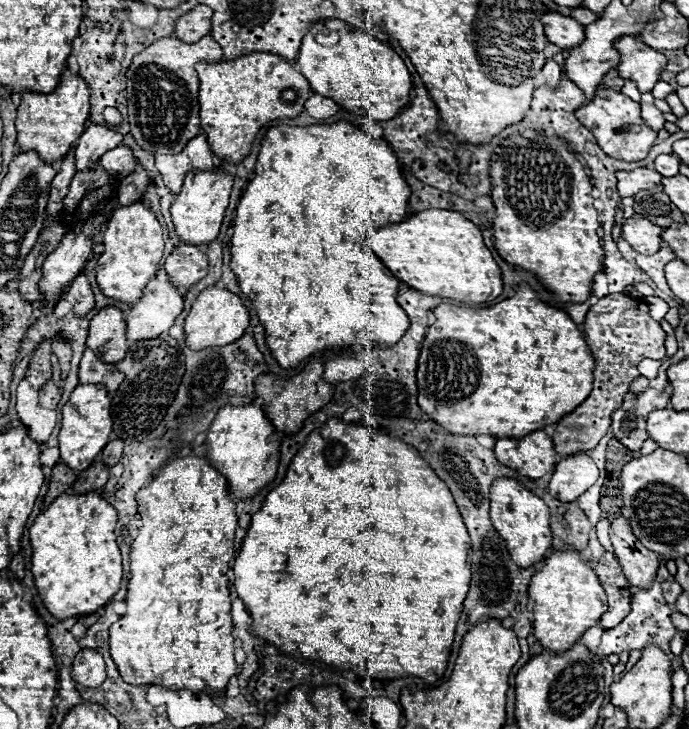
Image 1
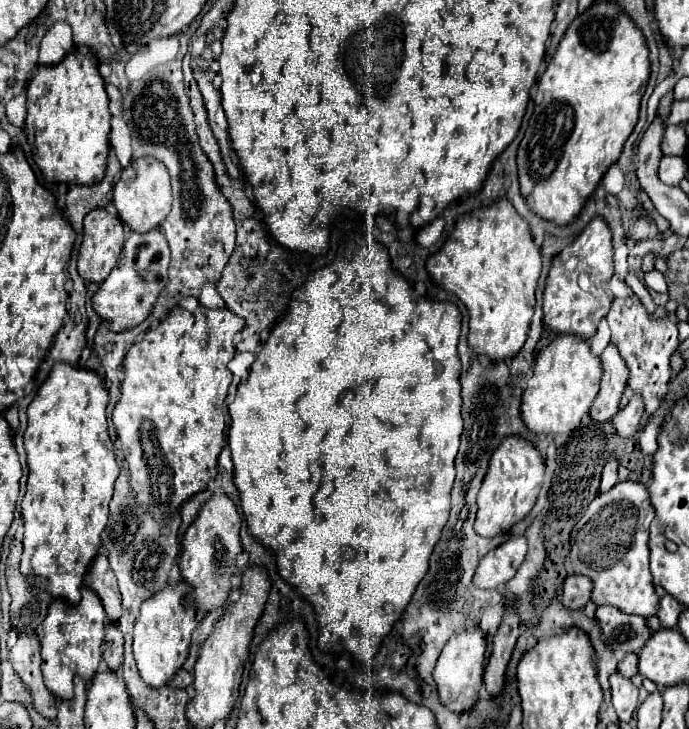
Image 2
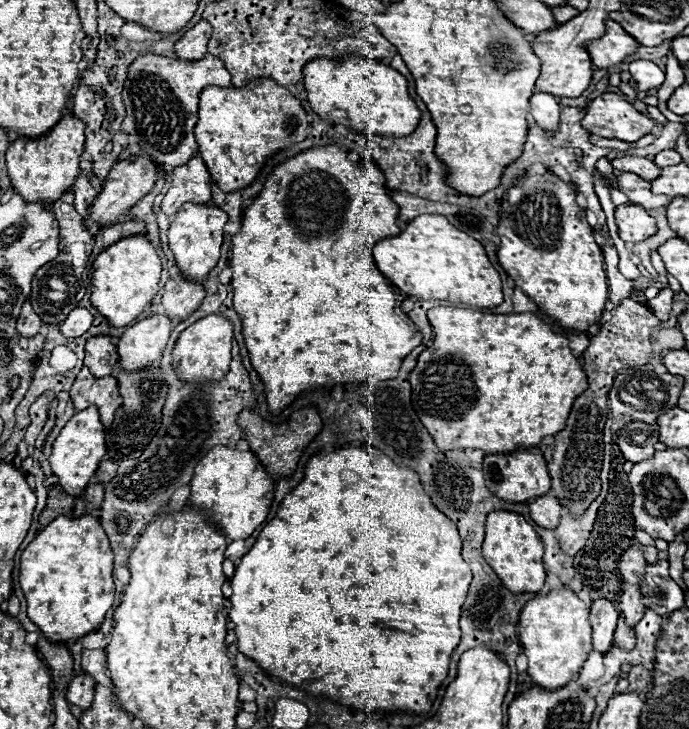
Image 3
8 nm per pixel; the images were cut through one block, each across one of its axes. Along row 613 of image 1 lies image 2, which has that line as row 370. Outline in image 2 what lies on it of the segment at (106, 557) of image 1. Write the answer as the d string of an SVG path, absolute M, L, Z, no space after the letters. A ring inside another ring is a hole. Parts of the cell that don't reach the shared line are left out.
M58 362L52 366L46 382L28 406L28 428L24 432L24 448L28 454L28 482L22 500L24 518L24 554L20 568L24 576L50 592L52 598L78 604L84 574L100 548L100 534L108 520L108 504L112 500L118 464L114 446L106 428L106 406L110 394L104 380L84 366Z

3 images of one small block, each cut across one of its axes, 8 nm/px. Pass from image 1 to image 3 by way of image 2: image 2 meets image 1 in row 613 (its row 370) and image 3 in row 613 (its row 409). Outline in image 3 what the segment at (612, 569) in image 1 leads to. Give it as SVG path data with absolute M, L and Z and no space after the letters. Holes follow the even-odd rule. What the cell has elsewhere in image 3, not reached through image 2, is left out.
M598 598L592 602L592 612L590 612L590 624L594 630L592 636L592 646L598 652L608 652L614 640L614 630L616 630L616 620L618 612L614 604L606 598Z

